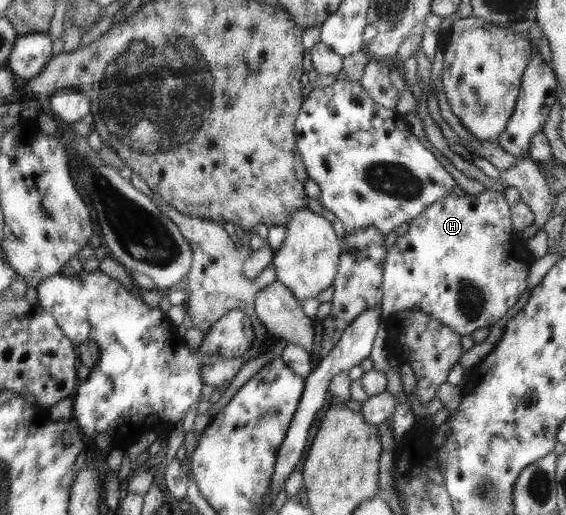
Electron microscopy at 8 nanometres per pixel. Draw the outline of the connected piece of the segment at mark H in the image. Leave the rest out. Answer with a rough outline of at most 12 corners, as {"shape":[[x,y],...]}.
{"shape":[[452,191],[384,263],[385,320],[461,335],[529,286],[501,191]]}

